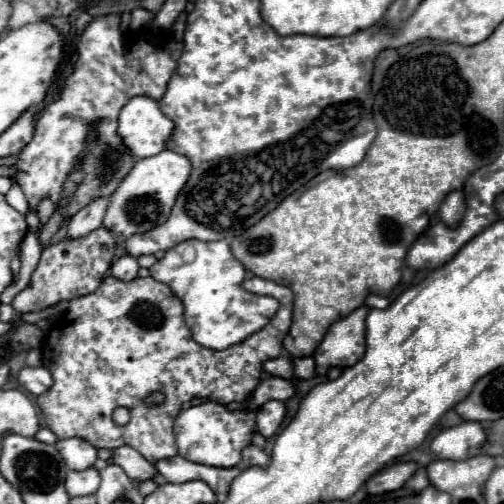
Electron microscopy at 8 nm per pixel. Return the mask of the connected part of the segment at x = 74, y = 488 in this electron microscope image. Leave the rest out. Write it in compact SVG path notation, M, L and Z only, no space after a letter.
M91 467L91 469L85 469L83 473L79 473L79 471L69 471L69 473L67 473L67 479L65 479L65 489L67 489L69 497L93 495L93 493L97 491L97 487L99 487L99 471L97 471L95 467Z

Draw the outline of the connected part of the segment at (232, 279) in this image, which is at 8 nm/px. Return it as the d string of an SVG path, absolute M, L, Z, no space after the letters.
M185 239L167 249L165 257L149 267L149 273L171 287L185 307L183 317L193 339L207 349L223 351L241 343L255 331L263 329L279 309L277 299L261 297L243 289L245 267L233 257L227 241L205 243L199 239Z

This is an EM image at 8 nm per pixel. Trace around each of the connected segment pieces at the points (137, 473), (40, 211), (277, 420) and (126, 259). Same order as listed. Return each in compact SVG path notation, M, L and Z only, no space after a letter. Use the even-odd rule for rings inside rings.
M129 445L117 447L117 451L113 451L111 459L119 467L123 467L127 477L131 477L131 479L145 481L145 479L151 479L155 475L155 467L137 449L133 449Z
M45 197L45 199L41 199L41 201L39 201L39 205L37 205L37 215L39 215L41 223L47 223L47 217L51 217L53 209L55 209L55 205L51 203L51 199L49 199L49 197Z
M267 401L255 415L257 431L263 437L271 437L279 429L283 417L285 417L285 403L283 401Z
M123 255L119 257L113 267L111 267L111 275L117 277L117 279L123 279L123 281L131 281L137 277L137 271L139 271L139 263L135 257L131 255Z

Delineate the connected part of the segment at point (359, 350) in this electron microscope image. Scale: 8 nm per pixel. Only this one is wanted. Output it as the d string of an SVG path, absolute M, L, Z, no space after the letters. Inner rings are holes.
M361 305L329 327L313 355L319 375L325 375L329 367L353 365L359 357L363 357L363 325L367 313L369 307Z

